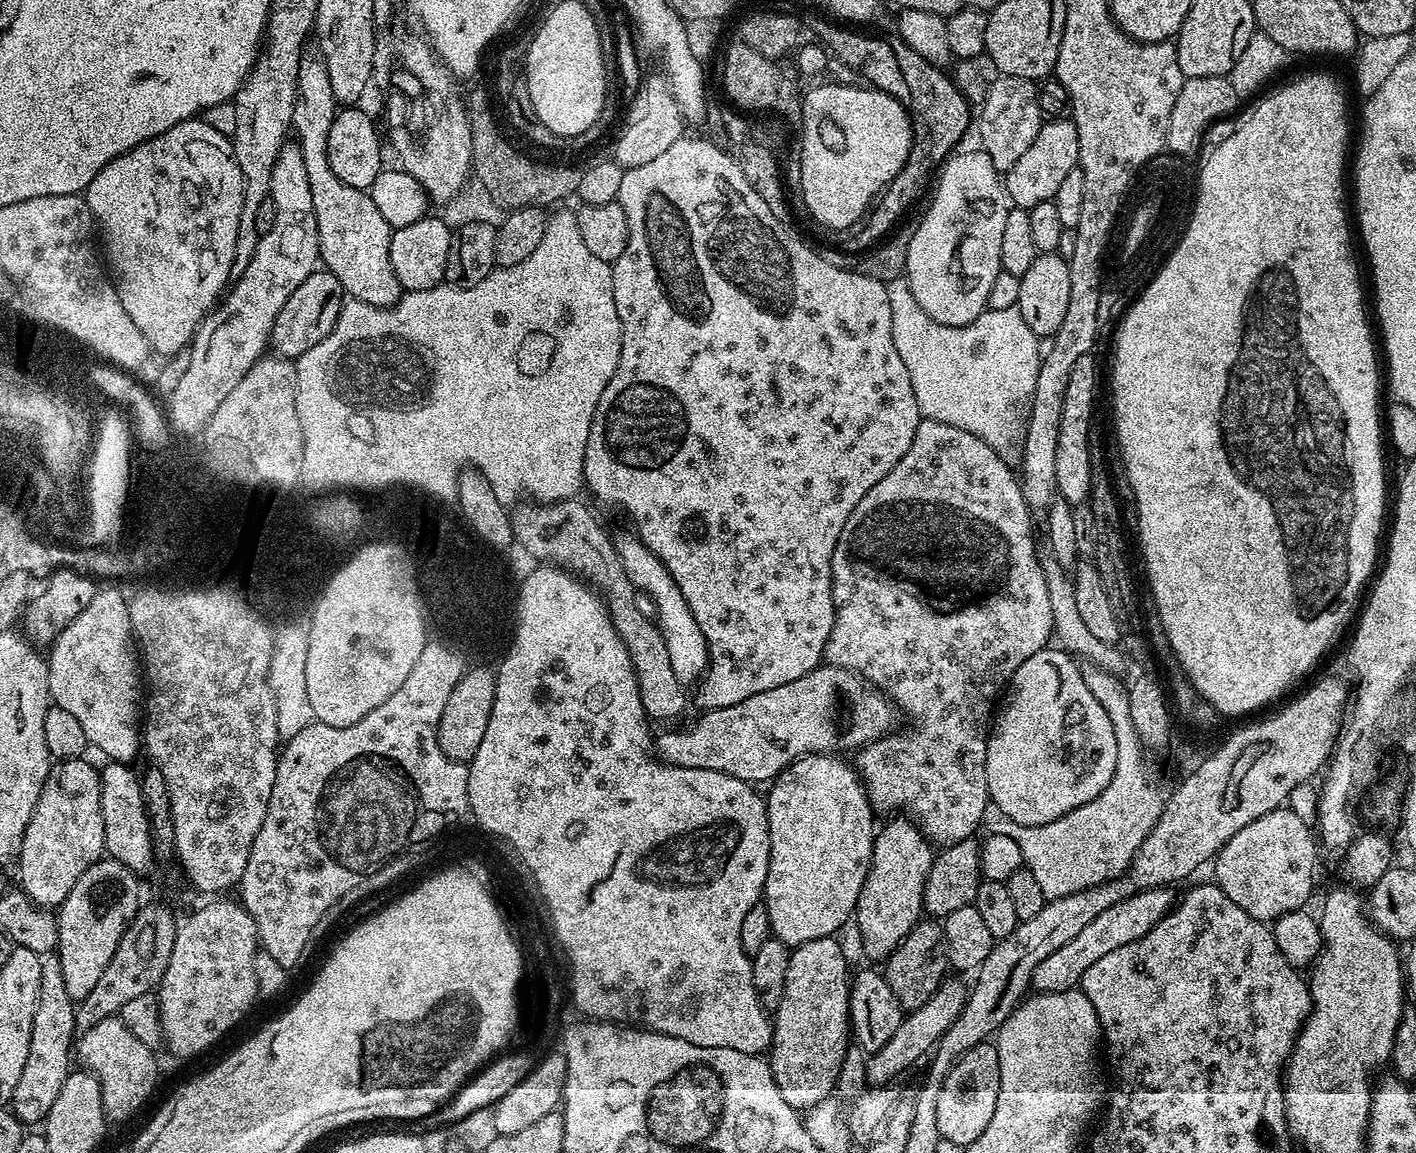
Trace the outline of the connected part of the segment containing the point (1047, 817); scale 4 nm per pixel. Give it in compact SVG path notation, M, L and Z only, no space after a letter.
M1056 646L1038 650L1038 654L1030 654L1030 658L1026 658L1026 662L1014 670L1008 681L988 734L988 794L1000 807L1002 814L1026 826L1054 822L1070 810L1098 798L1098 794L1106 790L1110 778L1114 778L1117 762L1118 742L1114 738L1114 726L1110 726L1106 710L1102 710L1094 694L1090 694L1086 682L1082 682L1079 663Z

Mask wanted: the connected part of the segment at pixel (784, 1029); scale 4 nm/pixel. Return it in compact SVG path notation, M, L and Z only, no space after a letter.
M827 936L814 942L797 944L791 949L789 966L786 969L784 989L778 997L780 1005L772 1020L772 1047L767 1053L772 1077L786 1102L797 1110L818 1106L818 1102L829 1099L836 1087L836 1079L842 1070L844 1054L850 1047L850 1021L848 1018L848 989L850 971L844 948L839 939Z

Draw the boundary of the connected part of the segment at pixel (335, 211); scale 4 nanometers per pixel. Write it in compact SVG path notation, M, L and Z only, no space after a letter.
M312 50L305 51L298 74L291 131L302 150L310 195L314 197L314 218L318 222L323 267L338 278L351 299L361 300L370 306L390 308L398 303L402 295L398 274L394 274L394 266L390 266L390 242L394 229L382 218L368 190L346 186L346 182L330 170L326 138L330 138L330 126L334 126L338 105L334 90L330 88L330 74L326 72L324 57Z

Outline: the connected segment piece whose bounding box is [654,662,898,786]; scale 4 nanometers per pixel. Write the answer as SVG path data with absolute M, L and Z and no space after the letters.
M824 662L820 667L802 674L802 678L794 678L794 682L782 682L782 686L774 686L774 690L762 690L762 694L754 694L734 706L707 709L703 715L693 728L657 735L654 740L655 755L665 764L679 768L714 770L730 774L747 784L760 786L763 780L775 780L801 756L834 754L840 750L838 748L859 750L865 744L881 740L897 727L898 709L884 693L856 672Z

